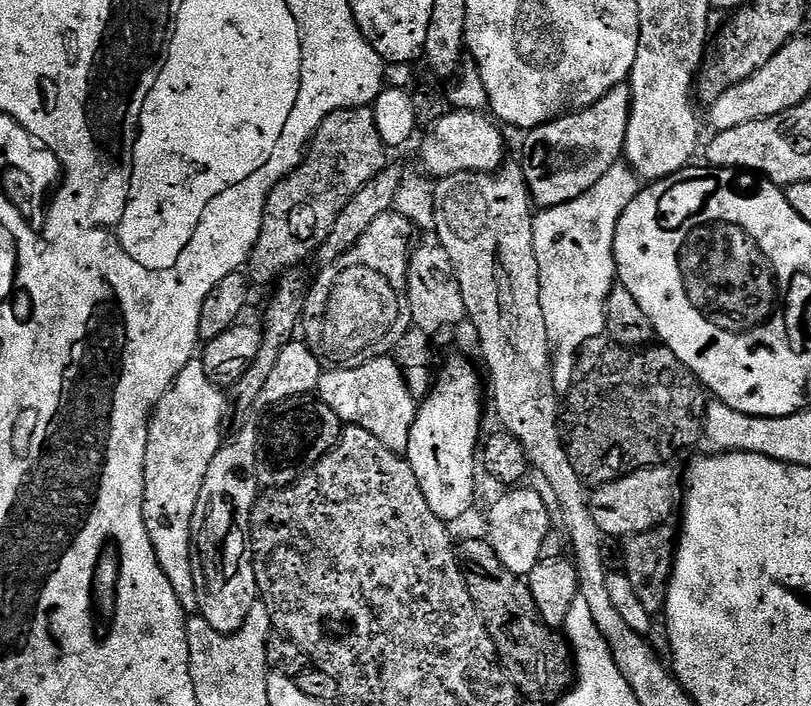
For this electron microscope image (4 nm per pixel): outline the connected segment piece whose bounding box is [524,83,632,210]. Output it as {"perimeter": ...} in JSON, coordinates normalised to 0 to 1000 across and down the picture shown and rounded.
{"perimeter":[[[773,118],[764,119],[757,127],[752,127],[737,144],[732,144],[725,153],[715,159],[702,159],[699,164],[691,164],[677,176],[670,176],[655,183],[646,198],[646,221],[656,227],[656,239],[652,237],[646,246],[646,258],[651,263],[654,282],[662,296],[682,295],[689,289],[703,286],[713,280],[747,241],[752,241],[768,222],[769,203],[772,201],[772,178],[774,177],[774,154],[779,146],[779,127]]]}

